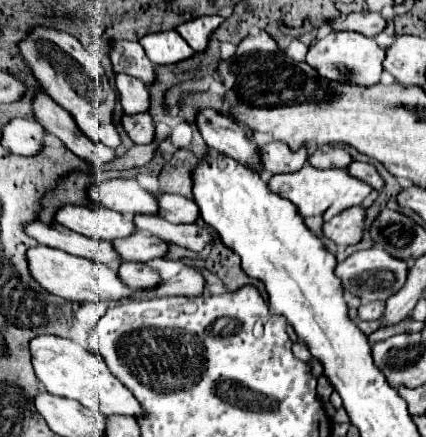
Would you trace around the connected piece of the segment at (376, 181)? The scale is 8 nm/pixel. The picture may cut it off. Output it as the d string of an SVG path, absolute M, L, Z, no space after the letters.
M354 161L348 167L348 171L350 171L350 175L354 175L354 177L366 181L368 185L372 185L374 187L374 195L378 195L384 189L384 179L378 175L378 171L376 171L376 167L372 163L358 163L358 161Z

